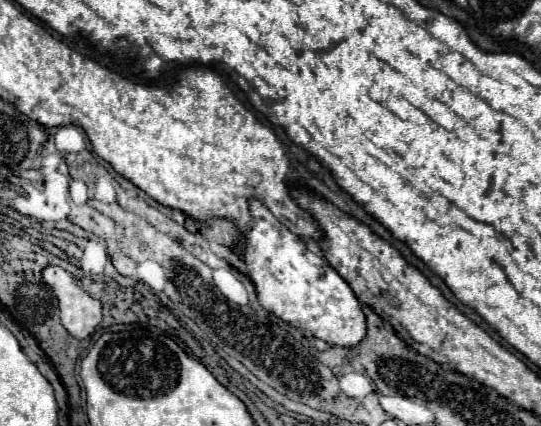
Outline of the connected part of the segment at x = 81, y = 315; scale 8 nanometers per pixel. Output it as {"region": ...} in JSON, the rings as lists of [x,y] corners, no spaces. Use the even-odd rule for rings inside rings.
{"region":[[[45,267],[43,279],[57,295],[63,327],[75,339],[87,339],[103,319],[101,301],[93,299],[77,283],[73,283],[71,275],[61,267]]]}

